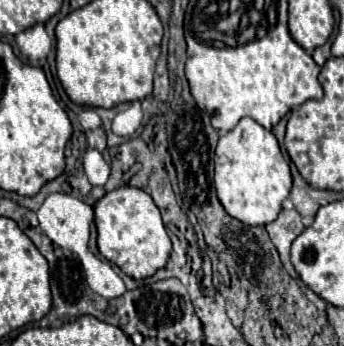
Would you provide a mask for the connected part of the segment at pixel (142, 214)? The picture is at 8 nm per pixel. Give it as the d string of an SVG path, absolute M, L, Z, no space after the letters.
M118 187L106 193L94 205L94 223L98 229L100 253L110 263L116 263L128 277L140 281L152 277L158 269L166 265L172 243L166 235L158 207L146 191L134 187Z

